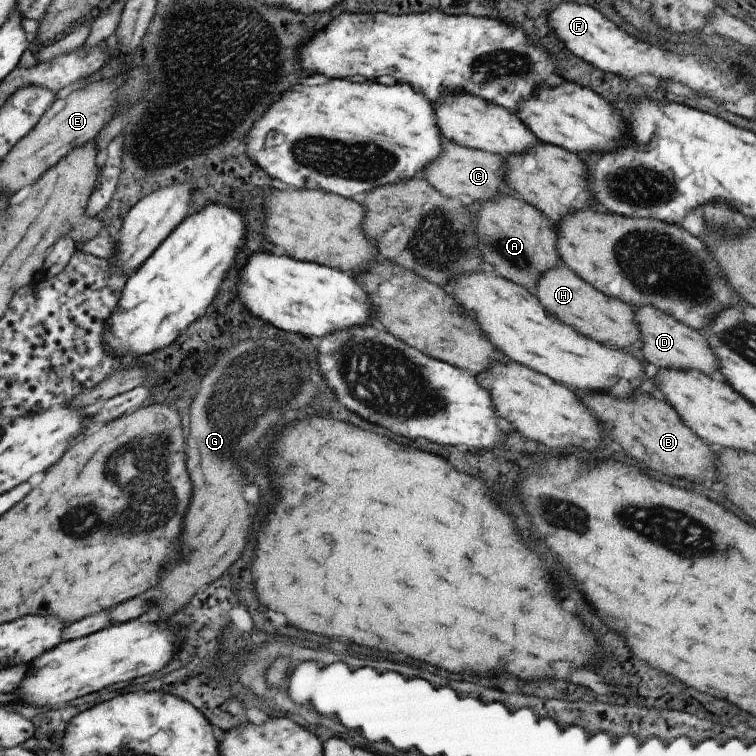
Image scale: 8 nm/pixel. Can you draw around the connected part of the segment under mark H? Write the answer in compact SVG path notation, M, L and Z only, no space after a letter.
M566 265L549 268L539 276L533 289L534 295L544 310L562 324L572 326L578 334L592 338L608 346L631 346L640 339L640 329L634 314L634 308L619 298L612 298L596 290L589 282L580 278Z

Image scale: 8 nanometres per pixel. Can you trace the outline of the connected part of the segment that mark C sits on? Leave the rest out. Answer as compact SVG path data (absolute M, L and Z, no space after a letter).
M443 137L440 154L423 168L421 176L444 196L480 202L510 191L503 179L502 167L501 155L468 148Z

